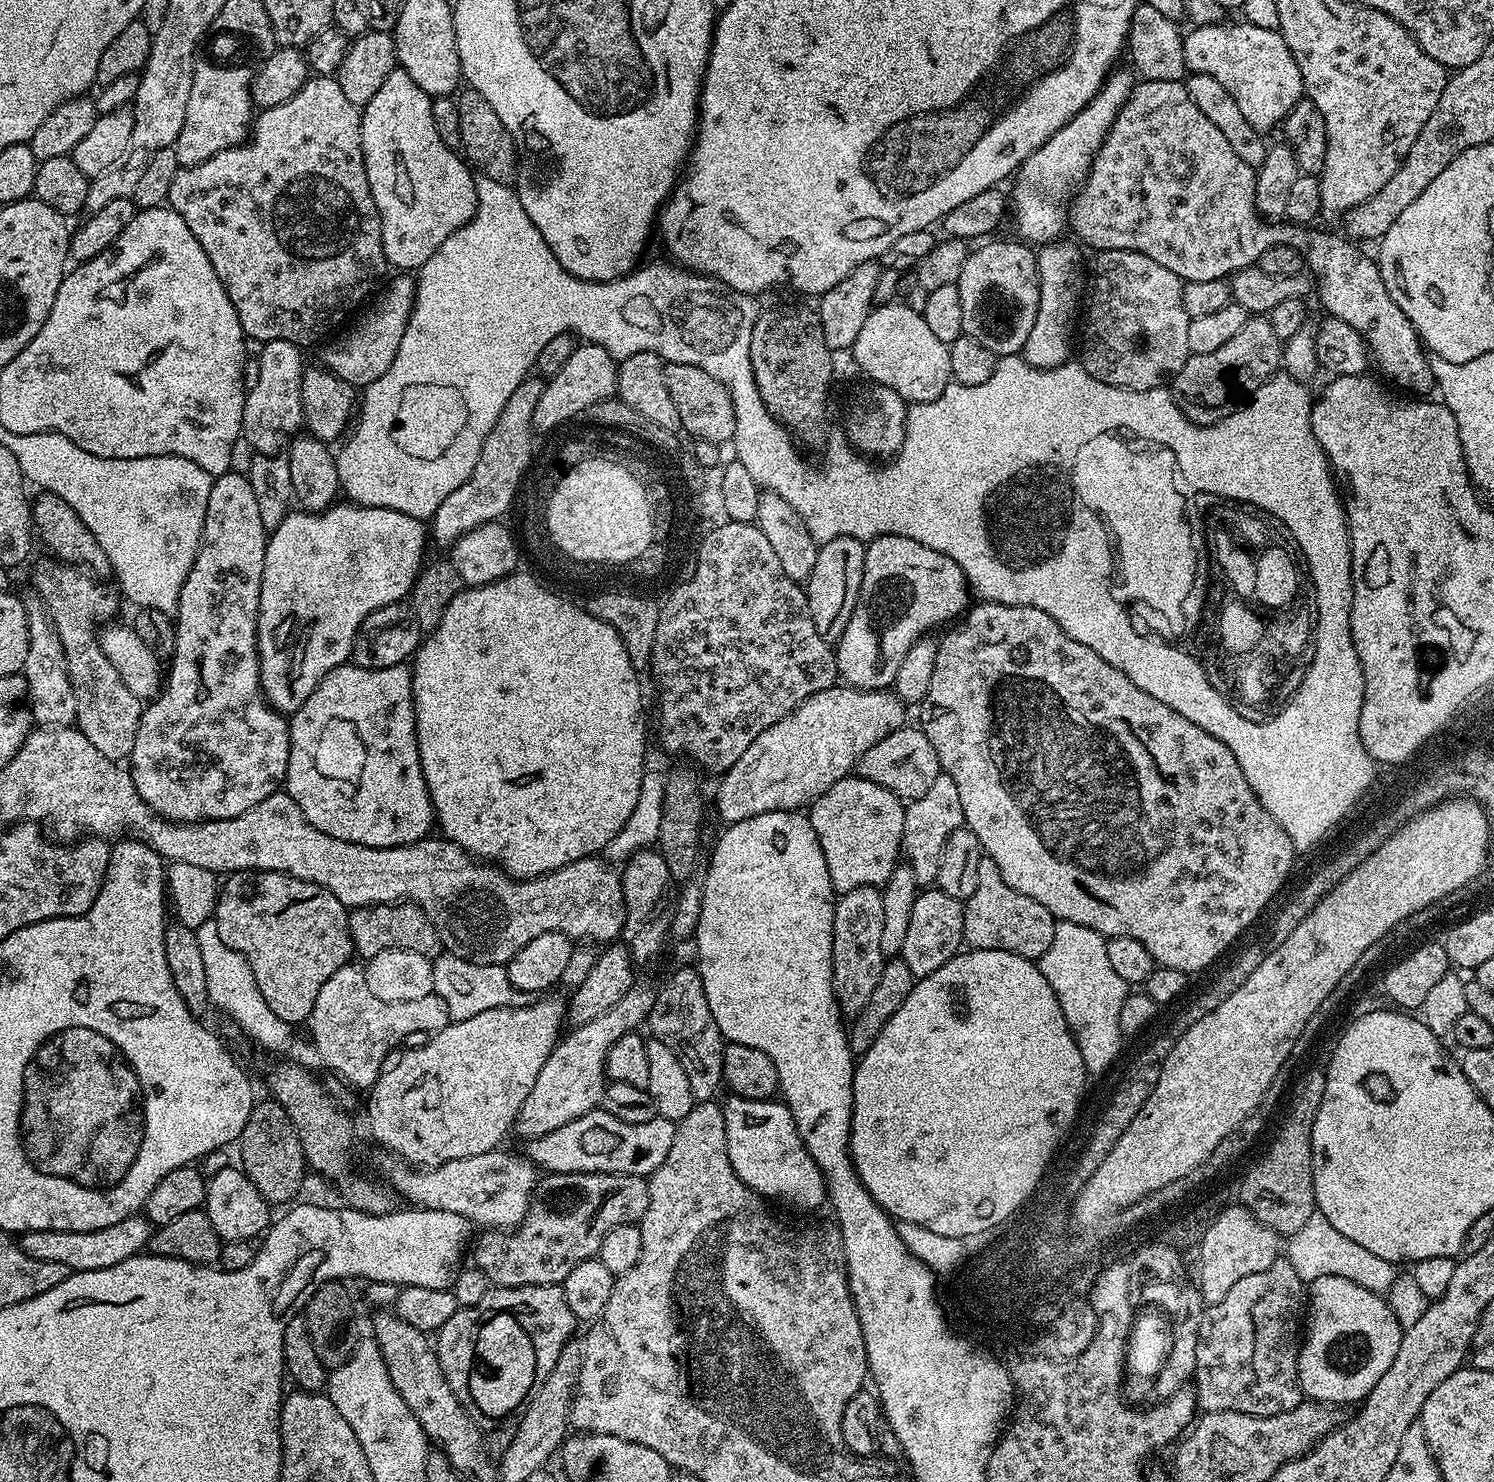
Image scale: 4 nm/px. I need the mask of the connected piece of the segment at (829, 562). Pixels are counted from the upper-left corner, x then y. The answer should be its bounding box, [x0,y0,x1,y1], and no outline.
[806,536,865,642]

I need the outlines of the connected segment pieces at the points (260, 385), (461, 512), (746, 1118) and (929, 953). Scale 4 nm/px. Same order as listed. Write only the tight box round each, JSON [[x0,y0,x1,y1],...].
[[242,340,306,455],[430,378,545,550],[722,1095,826,1208],[899,886,964,978]]

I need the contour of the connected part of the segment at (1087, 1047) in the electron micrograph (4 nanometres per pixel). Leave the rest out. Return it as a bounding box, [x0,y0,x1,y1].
[1038,922,1130,1074]

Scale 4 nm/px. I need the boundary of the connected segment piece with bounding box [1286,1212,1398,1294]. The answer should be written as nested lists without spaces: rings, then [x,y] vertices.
[[[1319,1212],[1313,1213],[1306,1220],[1306,1225],[1287,1239],[1286,1259],[1308,1284],[1320,1277],[1337,1276],[1350,1278],[1350,1282],[1358,1282],[1358,1286],[1366,1286],[1366,1290],[1384,1294],[1398,1275],[1397,1265],[1391,1264],[1386,1258],[1378,1258],[1378,1254],[1346,1238],[1346,1234],[1331,1226],[1329,1220]]]

